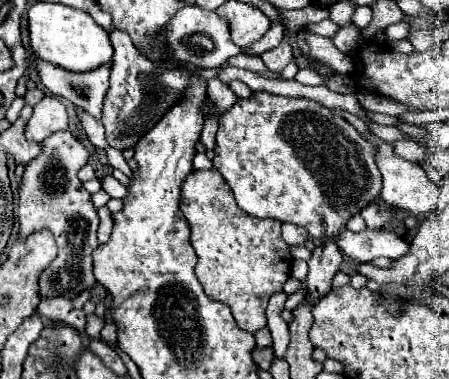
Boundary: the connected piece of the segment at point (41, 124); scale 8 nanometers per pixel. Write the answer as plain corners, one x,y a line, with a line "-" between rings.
44,96
40,104
34,106
34,114
26,124
28,140
42,142
56,130
68,128
68,112
58,96

